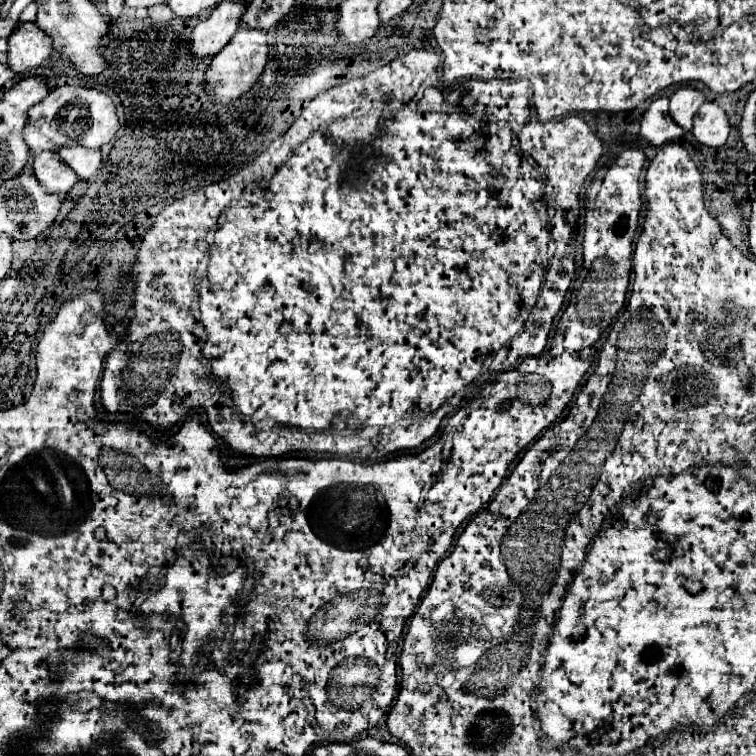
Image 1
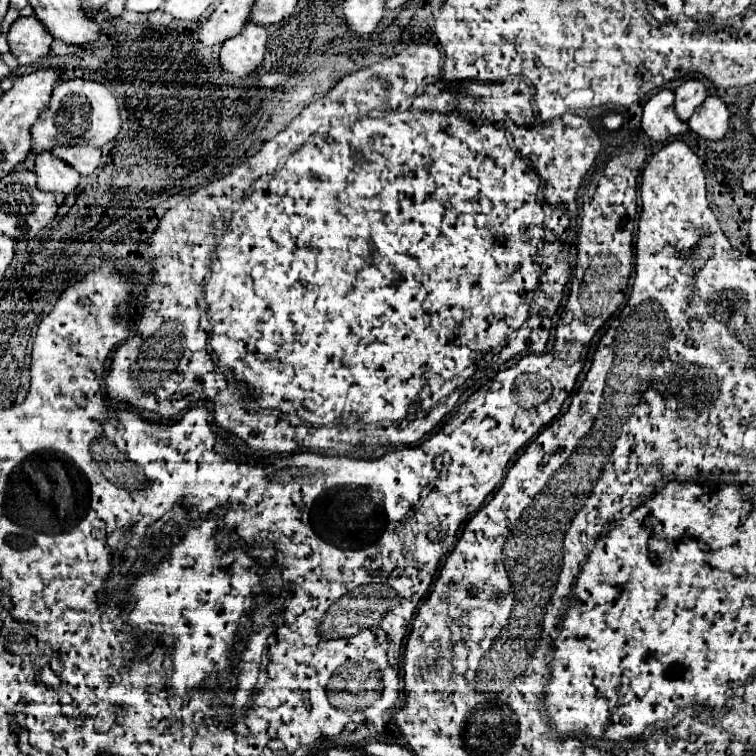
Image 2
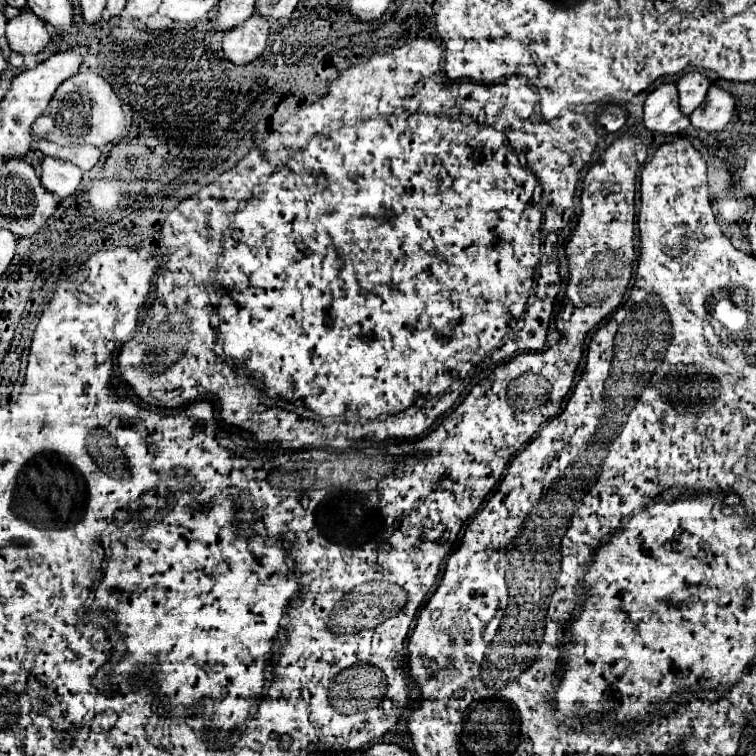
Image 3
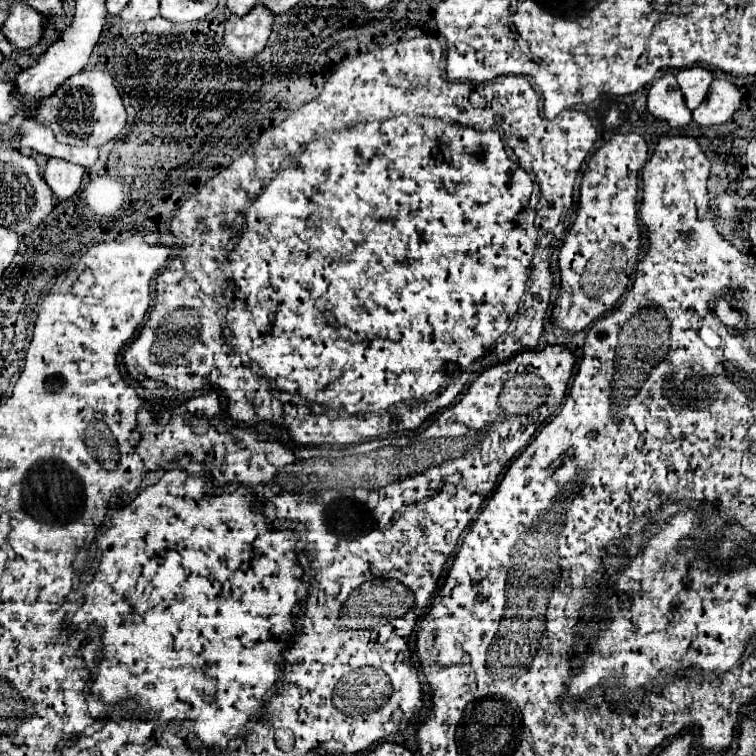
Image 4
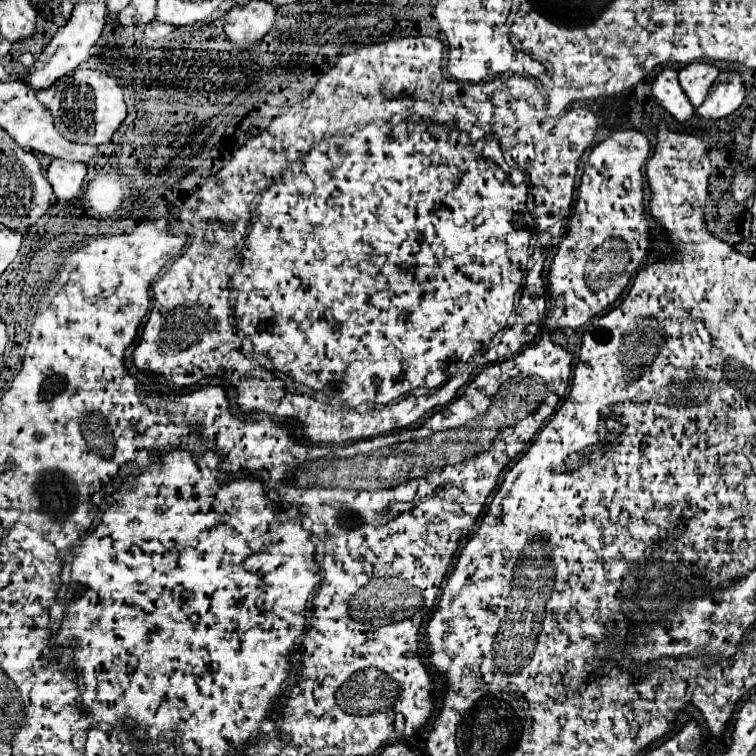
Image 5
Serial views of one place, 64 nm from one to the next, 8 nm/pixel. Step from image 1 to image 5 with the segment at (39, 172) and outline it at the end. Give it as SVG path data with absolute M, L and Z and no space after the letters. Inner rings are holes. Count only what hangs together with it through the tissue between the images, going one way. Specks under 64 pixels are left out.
M52 160L46 170L46 178L52 184L58 200L72 200L86 178L86 164Z

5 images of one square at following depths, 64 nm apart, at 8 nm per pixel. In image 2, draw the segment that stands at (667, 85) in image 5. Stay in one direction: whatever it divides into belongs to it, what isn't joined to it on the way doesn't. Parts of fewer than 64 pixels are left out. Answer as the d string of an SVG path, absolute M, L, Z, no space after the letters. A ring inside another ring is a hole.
M662 90L644 104L642 130L648 138L656 142L666 142L688 130L688 124L684 124L682 120L676 120L672 100L674 100L674 92Z

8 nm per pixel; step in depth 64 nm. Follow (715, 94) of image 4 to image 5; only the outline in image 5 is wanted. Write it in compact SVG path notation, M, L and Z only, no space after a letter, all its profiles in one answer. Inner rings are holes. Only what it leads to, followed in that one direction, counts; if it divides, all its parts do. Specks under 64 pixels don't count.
M722 72L714 80L702 106L696 108L696 114L704 120L720 120L738 110L742 100L744 100L744 86L740 74Z

